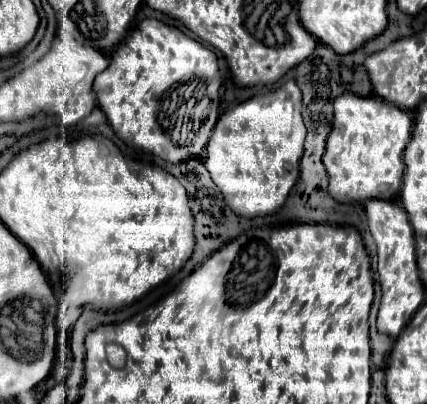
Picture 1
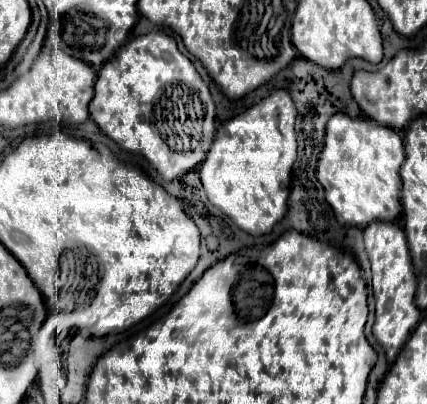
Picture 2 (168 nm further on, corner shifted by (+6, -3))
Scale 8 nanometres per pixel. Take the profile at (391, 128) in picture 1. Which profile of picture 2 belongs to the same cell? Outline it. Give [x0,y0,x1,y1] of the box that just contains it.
[317,114,403,228]

